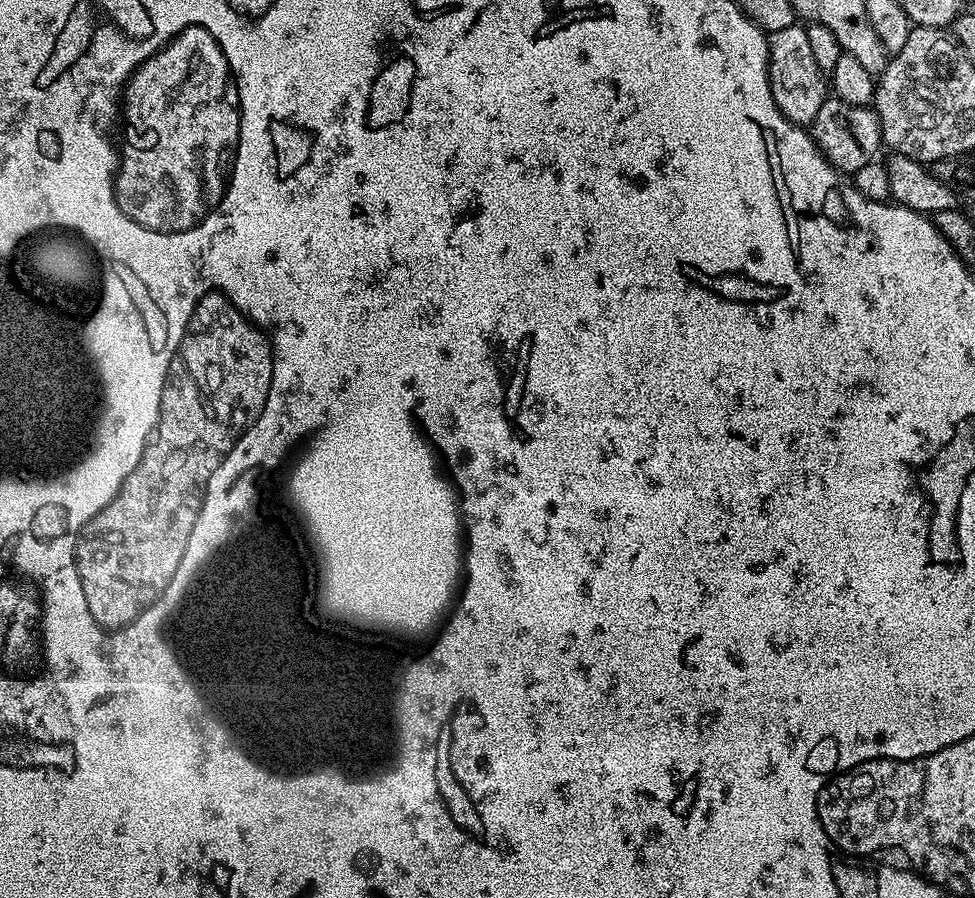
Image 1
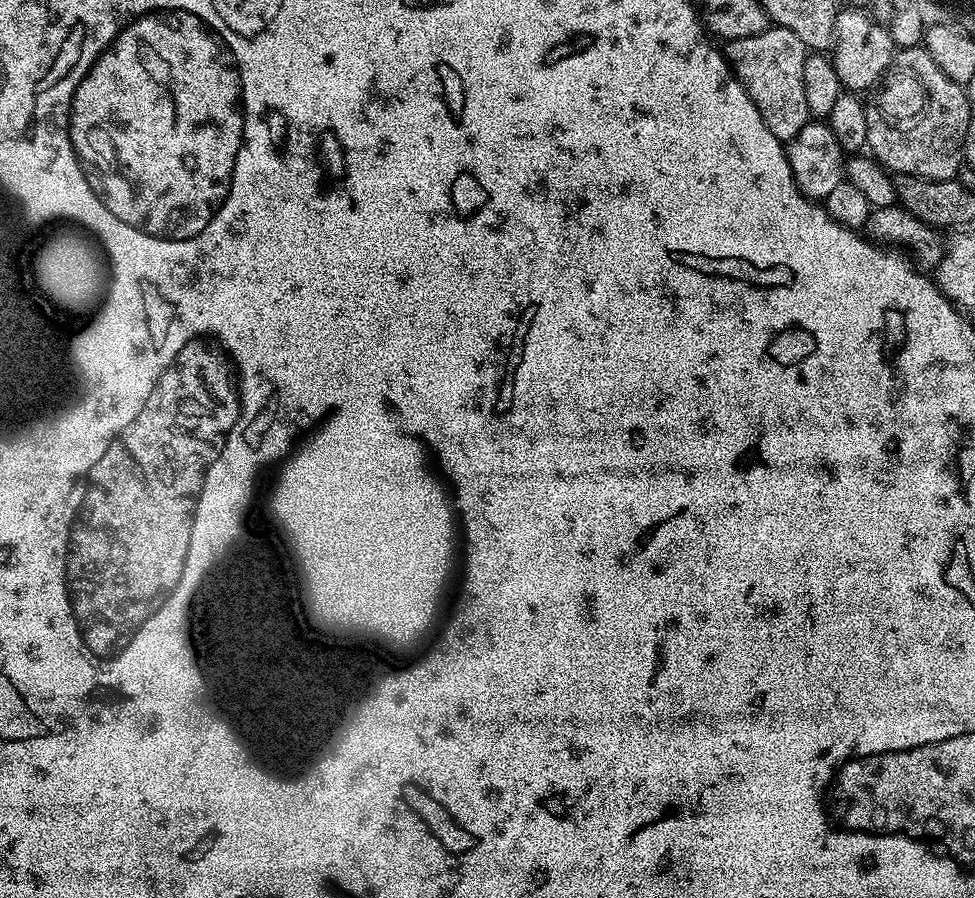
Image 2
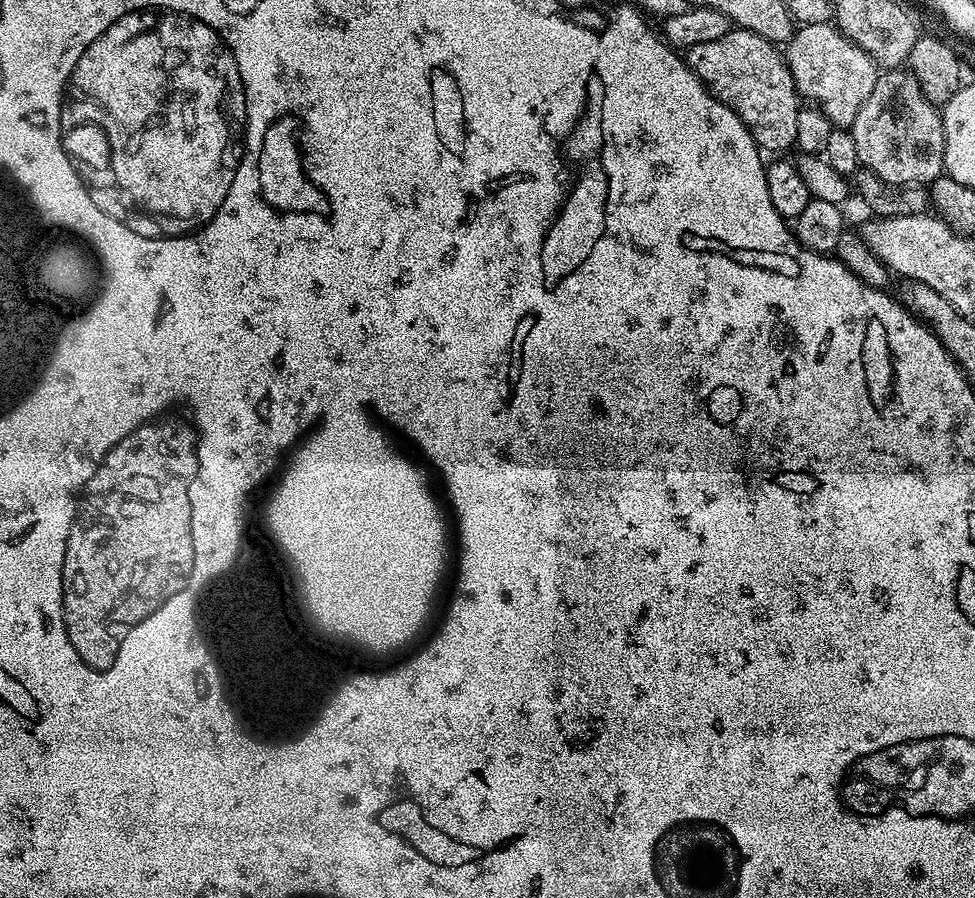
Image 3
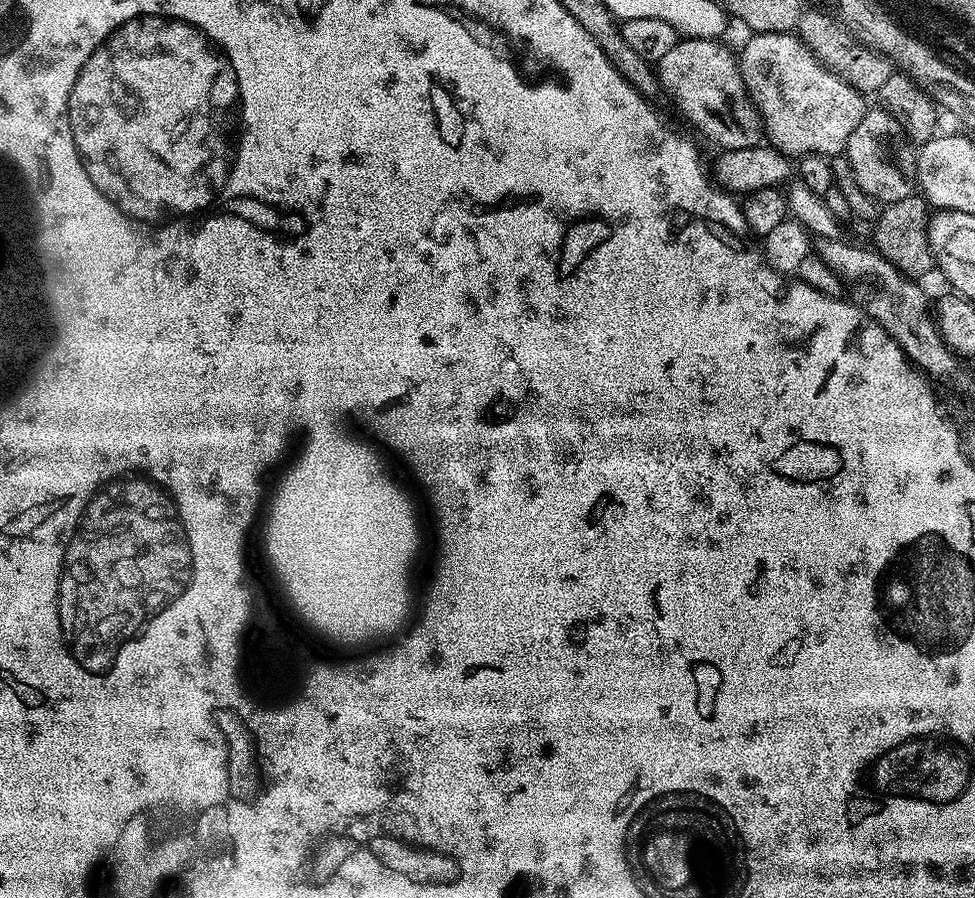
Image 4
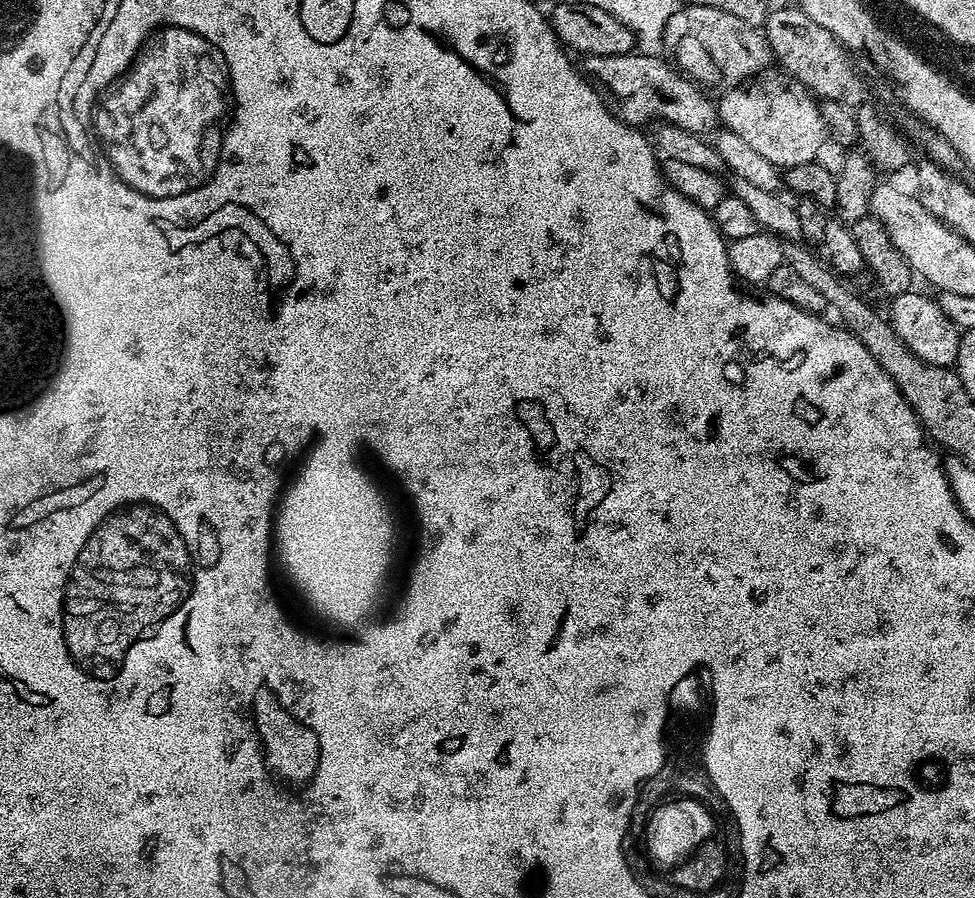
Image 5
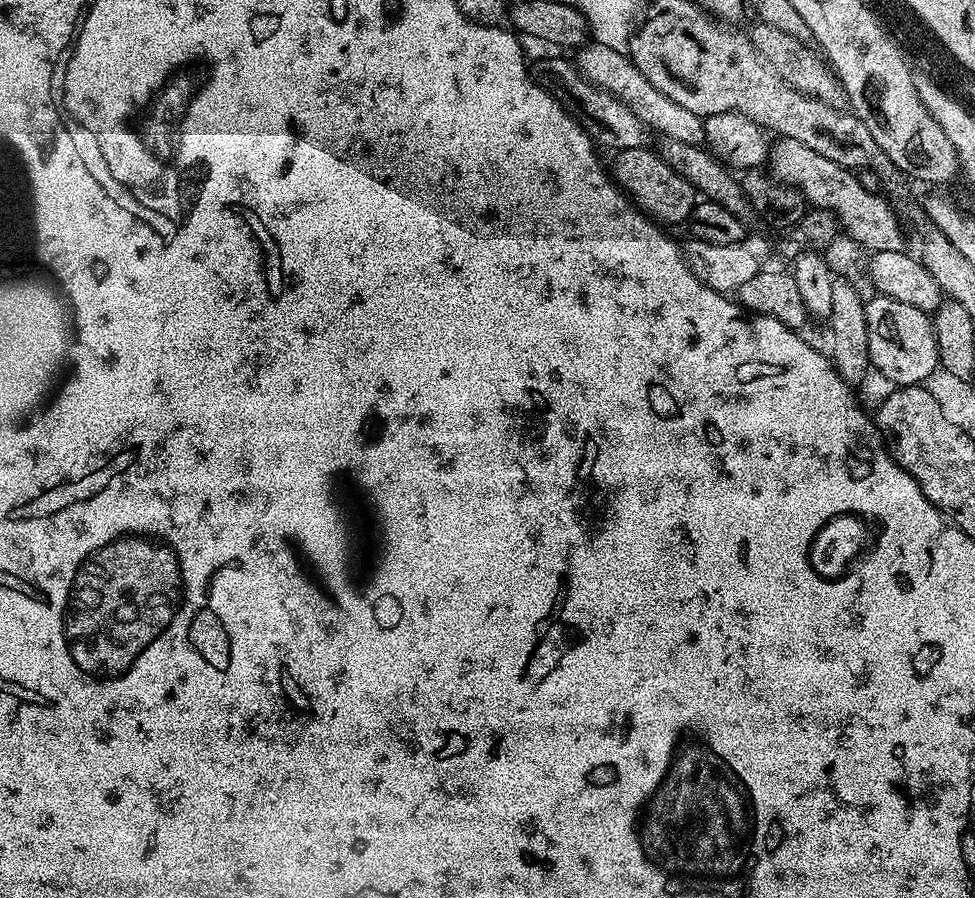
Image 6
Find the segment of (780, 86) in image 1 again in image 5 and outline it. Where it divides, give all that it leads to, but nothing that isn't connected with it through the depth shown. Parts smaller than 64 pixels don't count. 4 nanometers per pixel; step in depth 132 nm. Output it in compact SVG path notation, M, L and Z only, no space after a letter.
M656 54L587 56L584 60L586 64L584 70L594 79L594 87L608 109L612 111L612 115L619 116L624 124L633 123L632 108L637 108L640 112L657 112L661 116L659 118L661 121L676 124L688 132L711 133L718 124L717 105L713 101L711 104L704 97L707 95L679 68L673 66L667 59L659 60L658 57Z

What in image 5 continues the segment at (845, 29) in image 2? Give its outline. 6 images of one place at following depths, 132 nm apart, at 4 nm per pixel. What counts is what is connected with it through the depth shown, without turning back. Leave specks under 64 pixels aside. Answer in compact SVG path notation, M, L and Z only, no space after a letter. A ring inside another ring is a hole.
M737 86L718 100L718 120L727 131L738 134L757 154L775 168L787 170L817 159L826 140L824 113L807 91L792 88ZM800 91L800 92L799 92ZM816 104L817 108L816 108Z

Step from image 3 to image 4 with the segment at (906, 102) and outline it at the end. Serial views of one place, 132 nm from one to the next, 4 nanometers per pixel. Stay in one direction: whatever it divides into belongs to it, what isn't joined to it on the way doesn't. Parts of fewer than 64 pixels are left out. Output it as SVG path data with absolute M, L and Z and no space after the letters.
M883 106L869 107L864 113L862 122L854 126L850 142L846 149L846 159L853 168L858 186L870 198L887 206L917 191L916 155L904 127L895 116L891 116Z

